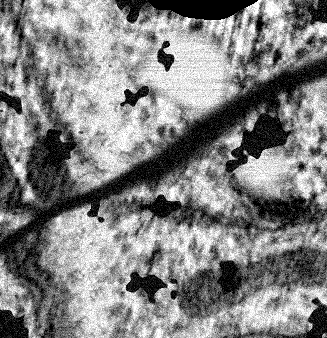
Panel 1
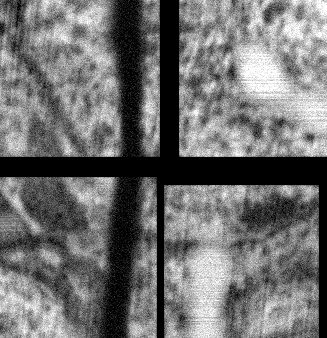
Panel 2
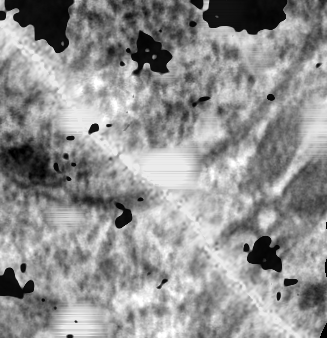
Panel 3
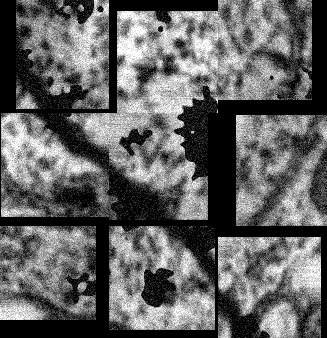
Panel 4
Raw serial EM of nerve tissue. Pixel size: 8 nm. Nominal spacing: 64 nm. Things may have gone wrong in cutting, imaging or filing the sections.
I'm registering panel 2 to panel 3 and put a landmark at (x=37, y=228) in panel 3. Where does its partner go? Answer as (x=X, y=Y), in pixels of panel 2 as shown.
(x=250, y=275)

